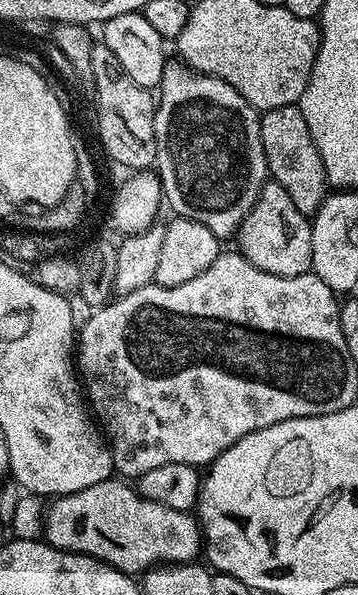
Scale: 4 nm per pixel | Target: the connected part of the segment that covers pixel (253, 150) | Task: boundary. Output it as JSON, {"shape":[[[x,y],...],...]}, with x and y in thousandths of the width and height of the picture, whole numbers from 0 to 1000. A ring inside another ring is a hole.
{"shape":[[[461,106],[453,138],[441,150],[441,173],[430,198],[430,232],[436,234],[433,287],[455,316],[455,334],[483,350],[494,365],[542,373],[564,373],[617,400],[645,398],[670,388],[673,373],[721,339],[726,321],[751,308],[749,274],[732,252],[726,230],[726,195],[631,138],[595,128],[567,128],[539,121],[511,106]]]}

